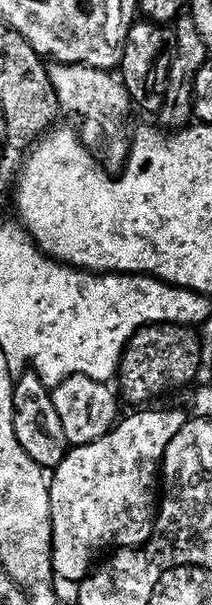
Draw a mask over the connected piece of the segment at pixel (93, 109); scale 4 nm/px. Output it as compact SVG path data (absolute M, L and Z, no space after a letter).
M52 62L47 65L48 77L50 78L50 82L54 86L54 94L56 95L56 103L59 105L61 109L64 108L68 112L73 112L74 115L80 119L80 124L78 123L78 131L80 133L80 140L86 146L86 150L90 155L96 157L98 163L103 167L109 170L120 170L123 169L125 160L128 159L128 150L130 147L129 137L126 135L126 128L124 132L124 115L127 114L128 108L130 109L130 101L128 98L128 92L124 88L124 83L120 80L119 75L115 71L105 70L103 68L91 68L90 66L86 66L85 64L60 64L57 62Z

